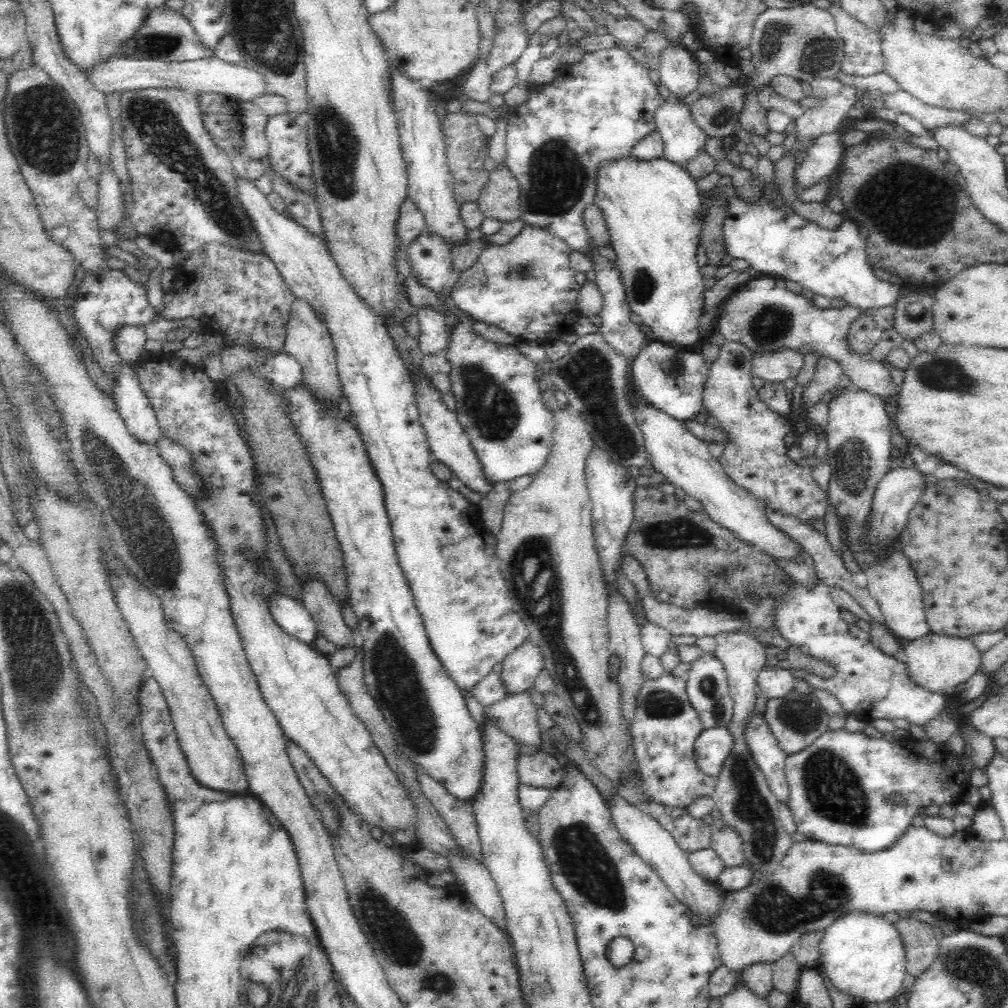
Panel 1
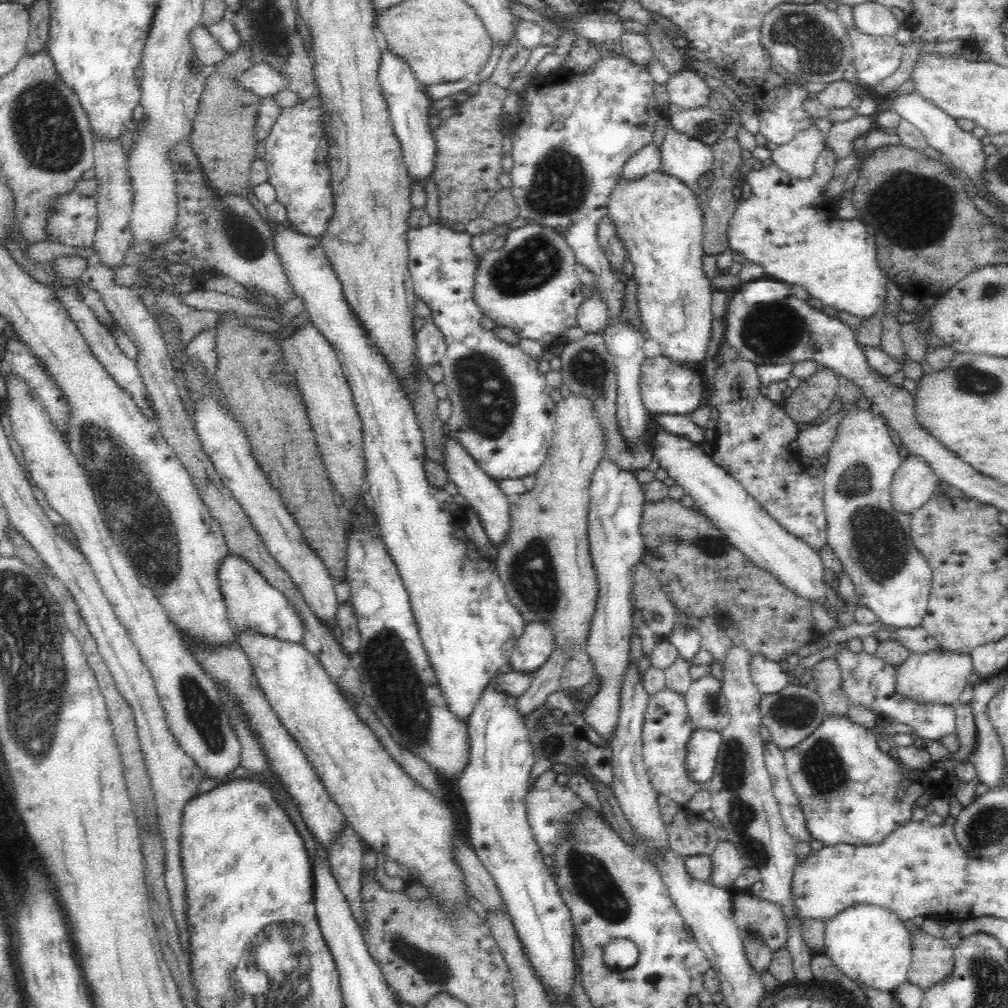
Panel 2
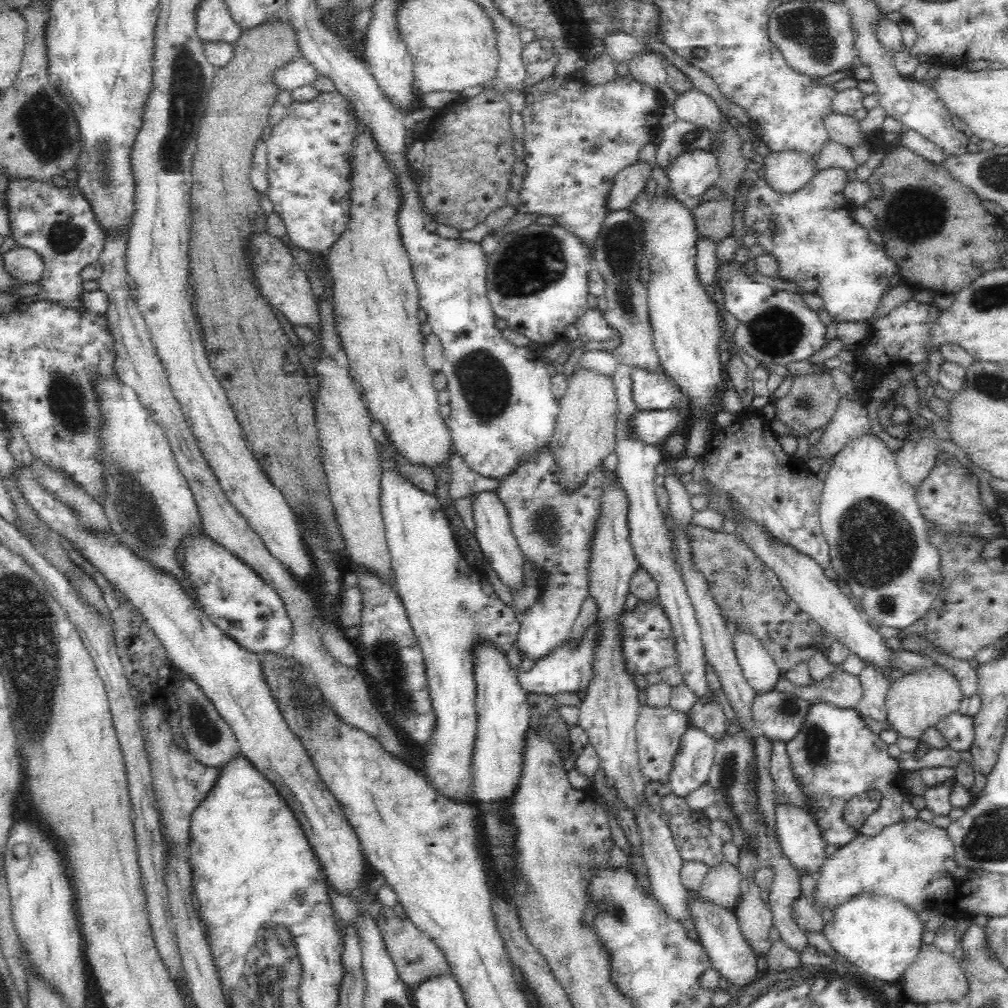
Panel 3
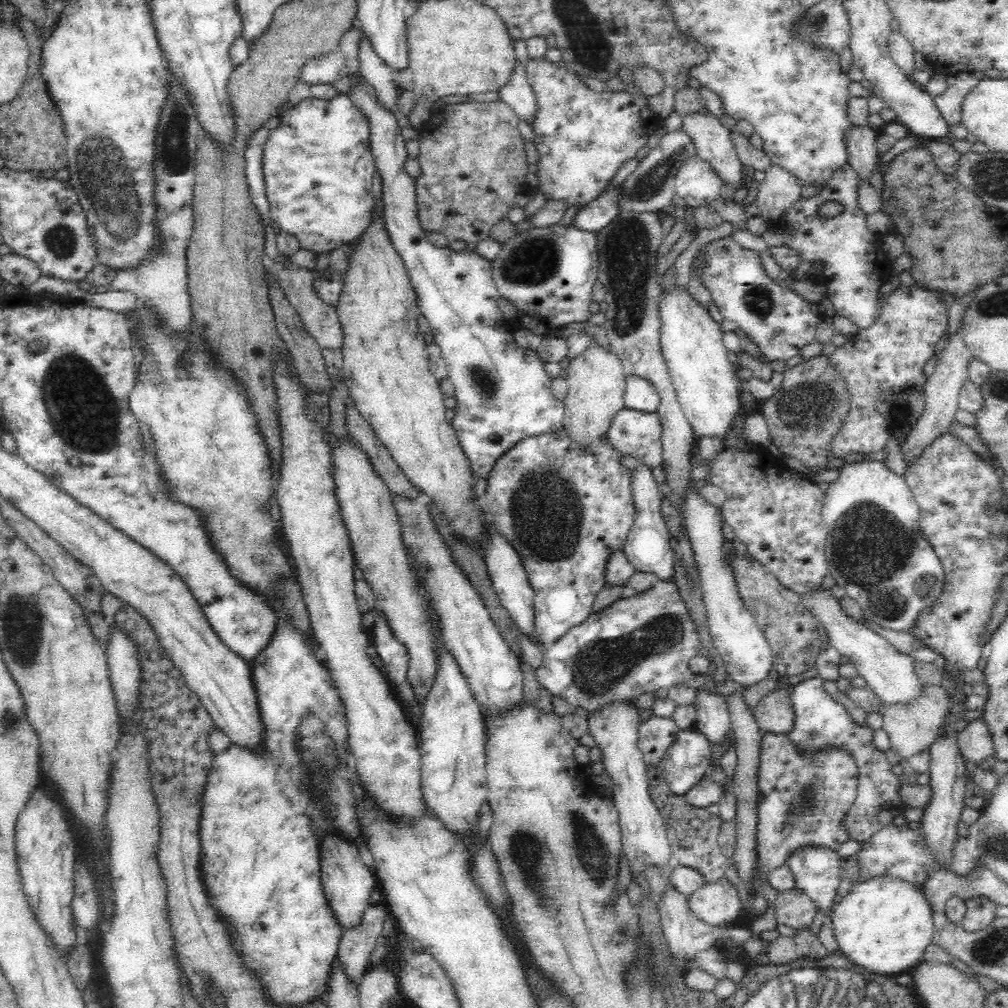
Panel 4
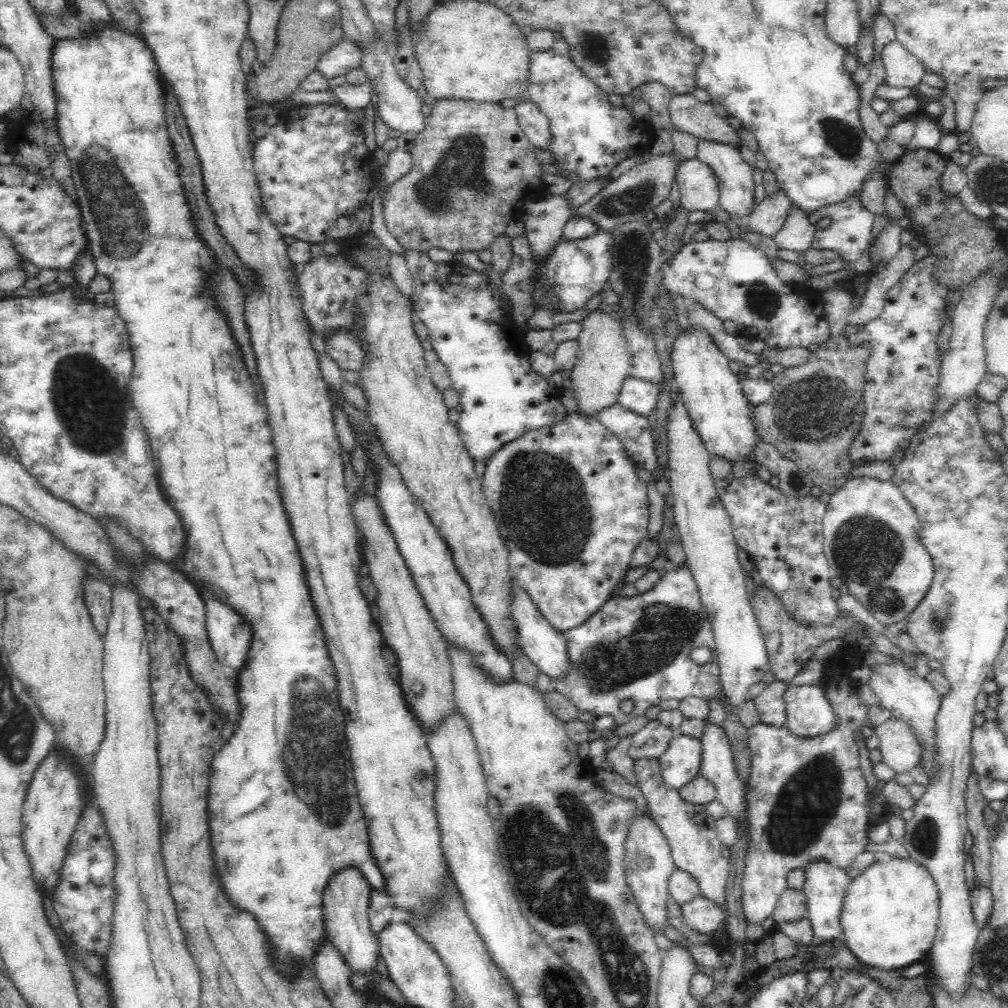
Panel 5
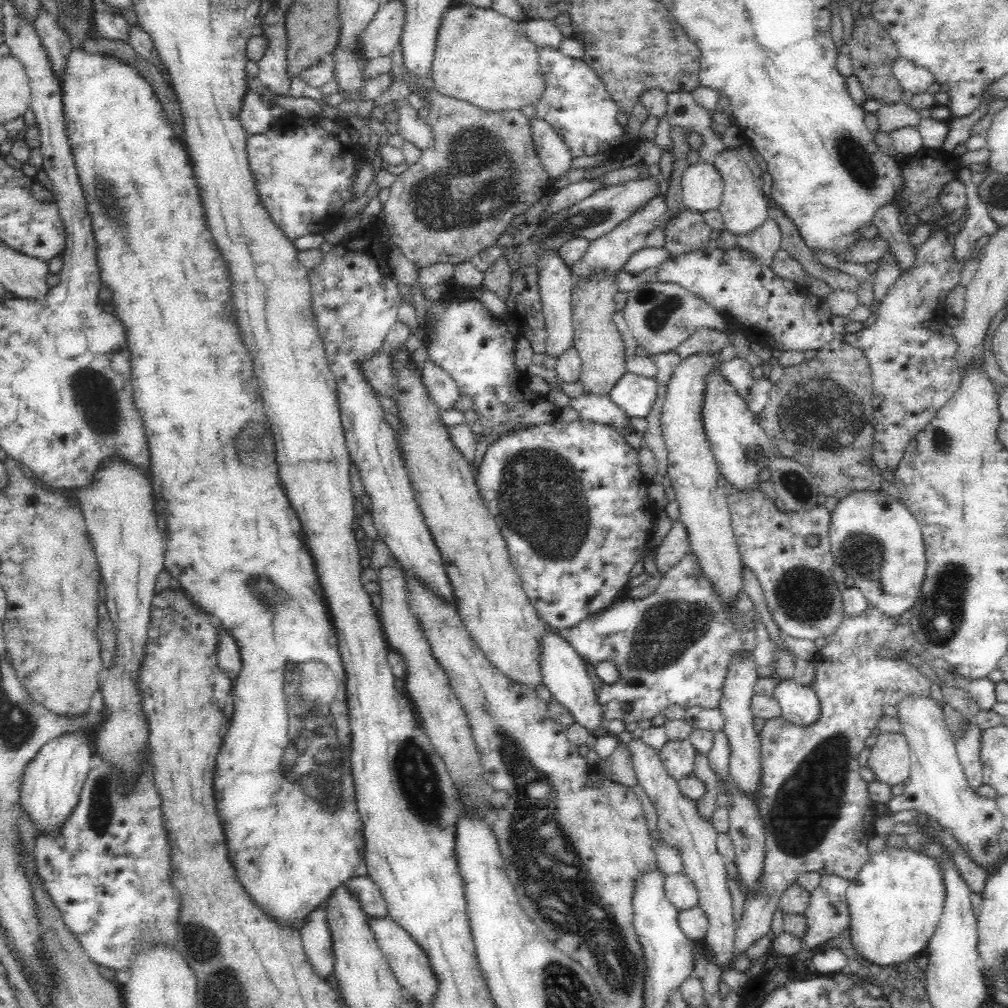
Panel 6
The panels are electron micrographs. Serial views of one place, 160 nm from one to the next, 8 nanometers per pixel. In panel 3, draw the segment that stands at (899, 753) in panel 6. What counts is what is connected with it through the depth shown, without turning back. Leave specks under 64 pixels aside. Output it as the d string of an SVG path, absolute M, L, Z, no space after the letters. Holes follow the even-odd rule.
M928 663L928 667L924 667L920 672L900 674L900 677L890 685L885 698L887 722L896 732L899 741L911 738L918 742L922 740L921 736L928 728L935 727L944 717L958 711L962 699L963 694L956 677L944 667L932 667Z

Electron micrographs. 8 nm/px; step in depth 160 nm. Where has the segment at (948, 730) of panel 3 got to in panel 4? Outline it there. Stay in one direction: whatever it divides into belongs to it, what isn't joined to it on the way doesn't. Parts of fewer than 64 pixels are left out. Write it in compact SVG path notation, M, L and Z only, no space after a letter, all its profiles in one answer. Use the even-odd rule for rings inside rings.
M983 718L971 720L968 726L957 734L960 753L964 759L978 767L985 762L996 762L996 749L991 732Z

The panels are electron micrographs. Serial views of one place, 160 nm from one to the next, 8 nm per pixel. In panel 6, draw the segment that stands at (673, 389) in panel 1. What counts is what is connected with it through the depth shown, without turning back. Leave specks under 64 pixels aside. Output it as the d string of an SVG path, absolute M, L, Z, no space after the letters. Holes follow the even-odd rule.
M626 370L608 395L626 417L645 418L656 402L656 391L654 377L644 377Z

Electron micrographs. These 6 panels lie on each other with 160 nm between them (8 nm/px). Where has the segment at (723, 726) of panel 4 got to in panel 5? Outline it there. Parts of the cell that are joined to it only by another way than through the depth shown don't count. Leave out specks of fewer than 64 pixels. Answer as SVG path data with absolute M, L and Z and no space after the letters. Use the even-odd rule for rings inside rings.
M706 720L706 728L701 738L702 761L700 774L709 782L714 784L716 790L715 799L726 809L726 816L730 816L736 823L738 832L746 835L746 842L749 842L750 822L748 820L748 804L747 804L747 785L740 779L740 775L736 773L736 766L733 762L732 748L725 730L722 727L714 725Z

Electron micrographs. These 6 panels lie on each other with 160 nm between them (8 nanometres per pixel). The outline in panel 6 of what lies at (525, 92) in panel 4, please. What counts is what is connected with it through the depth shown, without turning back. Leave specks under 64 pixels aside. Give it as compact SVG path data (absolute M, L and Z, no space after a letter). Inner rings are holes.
M540 117L532 119L529 123L538 156L550 180L553 178L557 180L561 176L565 178L572 169L574 156L563 138L552 128L551 124Z

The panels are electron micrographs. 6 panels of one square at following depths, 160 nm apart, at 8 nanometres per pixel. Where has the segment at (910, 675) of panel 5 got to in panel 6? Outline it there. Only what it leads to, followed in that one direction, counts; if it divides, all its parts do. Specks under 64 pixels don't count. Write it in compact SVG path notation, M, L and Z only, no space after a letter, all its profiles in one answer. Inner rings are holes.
M906 697L898 706L899 719L903 726L903 735L909 745L909 756L911 759L911 772L909 775L910 784L908 784L901 796L890 798L886 802L886 807L890 814L900 811L917 811L921 815L926 815L930 820L936 822L946 834L954 837L960 845L961 852L968 852L970 859L974 863L984 867L986 873L993 873L997 869L1001 860L1006 858L1003 848L1000 844L1000 832L1004 830L1005 817L997 808L996 800L979 796L968 783L961 763L957 758L955 748L955 739L946 723L944 723L944 714L942 706L936 703L932 697Z

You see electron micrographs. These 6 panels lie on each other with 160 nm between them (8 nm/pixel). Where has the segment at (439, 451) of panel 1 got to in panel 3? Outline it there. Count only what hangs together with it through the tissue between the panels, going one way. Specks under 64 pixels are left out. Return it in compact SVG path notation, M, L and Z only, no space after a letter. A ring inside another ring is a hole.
M494 491L479 492L472 497L475 497L472 504L475 520L474 534L483 558L485 562L488 562L502 584L508 588L511 594L514 594L524 586L525 570L523 566L525 565L525 558L520 551L516 537L512 534L506 507L500 503L500 499Z

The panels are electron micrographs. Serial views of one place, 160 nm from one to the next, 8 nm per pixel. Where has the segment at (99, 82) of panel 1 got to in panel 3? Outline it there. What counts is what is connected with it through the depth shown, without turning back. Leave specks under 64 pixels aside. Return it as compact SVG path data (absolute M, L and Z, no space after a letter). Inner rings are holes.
M303 57L288 62L280 70L276 70L273 81L281 90L294 90L300 86L311 85L320 73Z

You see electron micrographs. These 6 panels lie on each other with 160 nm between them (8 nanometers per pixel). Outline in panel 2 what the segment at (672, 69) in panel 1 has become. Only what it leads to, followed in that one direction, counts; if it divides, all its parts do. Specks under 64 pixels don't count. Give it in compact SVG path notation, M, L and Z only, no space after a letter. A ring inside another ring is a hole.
M692 69L682 70L674 76L670 76L666 84L667 92L670 97L670 103L676 104L679 110L704 108L709 106L709 98L711 90L706 85L703 77Z

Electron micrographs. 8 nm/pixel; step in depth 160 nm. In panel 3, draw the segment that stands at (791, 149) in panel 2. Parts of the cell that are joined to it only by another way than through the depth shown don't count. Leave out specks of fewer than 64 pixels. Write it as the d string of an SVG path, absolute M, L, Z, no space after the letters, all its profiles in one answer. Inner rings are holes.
M800 151L770 152L763 158L763 178L776 192L796 192L815 175L814 164L814 159L810 155L806 155Z

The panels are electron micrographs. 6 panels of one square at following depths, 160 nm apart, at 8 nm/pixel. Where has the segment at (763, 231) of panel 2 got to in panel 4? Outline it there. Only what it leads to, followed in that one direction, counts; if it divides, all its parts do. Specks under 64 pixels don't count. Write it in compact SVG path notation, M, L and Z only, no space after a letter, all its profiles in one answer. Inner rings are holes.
M846 165L839 168L822 190L808 199L798 199L781 218L779 226L791 228L793 237L787 246L797 250L804 261L824 262L824 270L812 282L823 283L828 287L827 297L836 309L836 315L846 316L859 330L870 328L877 313L877 294L882 286L882 278L876 272L884 267L882 256L882 236L866 226L867 215L858 203L858 177L856 171ZM836 201L844 206L838 216L822 219L816 210L824 202Z

